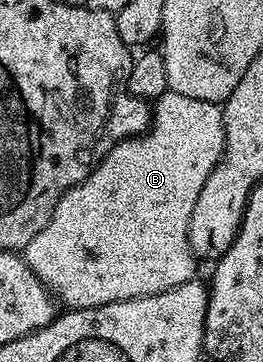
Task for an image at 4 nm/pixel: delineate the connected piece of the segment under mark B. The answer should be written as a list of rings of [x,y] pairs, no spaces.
[[[166,92],[157,97],[152,109],[152,123],[148,130],[135,137],[127,137],[120,141],[98,163],[96,170],[92,172],[82,183],[78,183],[72,189],[67,189],[58,199],[58,207],[54,207],[54,215],[50,215],[50,223],[30,239],[28,248],[23,250],[22,256],[27,261],[30,271],[38,275],[38,279],[48,288],[49,293],[57,302],[65,301],[69,310],[93,309],[106,303],[118,303],[126,299],[138,299],[146,295],[158,295],[162,291],[170,291],[182,283],[193,280],[197,276],[196,265],[198,259],[192,253],[188,232],[190,231],[190,215],[194,215],[194,203],[198,203],[198,194],[202,192],[202,186],[210,171],[220,162],[224,154],[224,110],[214,102],[203,102],[202,99],[192,99],[187,95],[174,92]]]

